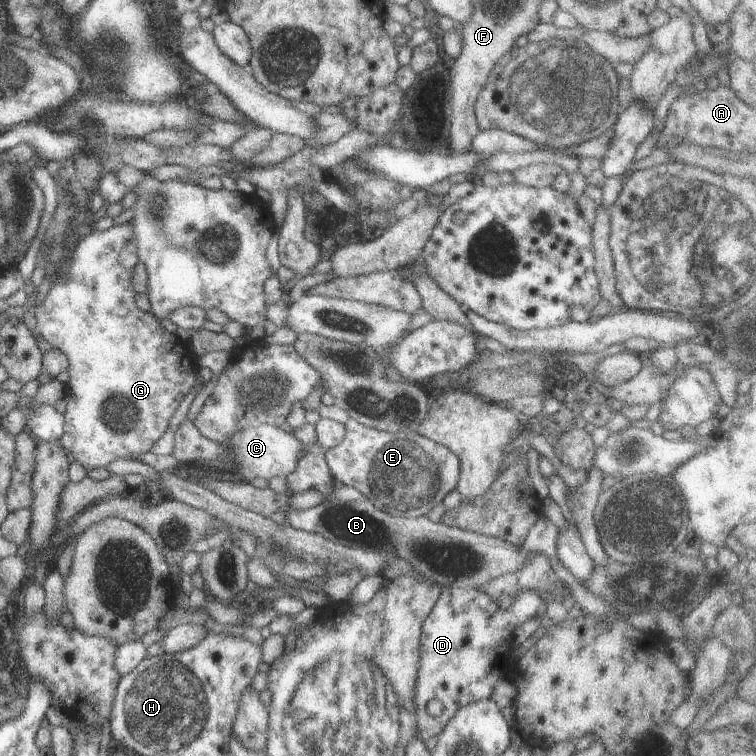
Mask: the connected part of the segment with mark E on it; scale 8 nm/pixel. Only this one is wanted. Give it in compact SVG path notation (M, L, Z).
M351 418L344 423L343 440L340 440L339 444L335 444L333 448L324 450L323 456L335 480L355 488L361 497L371 500L375 508L383 507L393 513L409 512L411 518L427 514L431 508L435 508L447 492L456 488L457 478L459 478L459 457L446 446L433 442L429 438L423 438L415 431L410 433L380 431Z

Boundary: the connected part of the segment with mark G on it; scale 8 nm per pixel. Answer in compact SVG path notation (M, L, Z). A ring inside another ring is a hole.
M127 222L117 225L111 225L109 228L99 232L89 233L84 236L73 254L71 254L71 260L67 264L67 274L63 280L57 280L53 286L47 292L45 300L35 306L33 312L33 318L35 318L35 324L33 324L33 332L37 332L39 338L43 338L43 341L47 343L51 349L57 348L59 352L65 354L68 360L67 383L62 386L63 398L66 402L66 409L64 411L64 426L63 432L59 437L59 448L65 452L65 454L72 454L74 460L77 460L86 471L95 471L96 469L105 469L107 464L111 464L113 460L119 460L119 458L131 458L131 460L137 460L139 454L150 450L151 446L163 436L165 430L168 428L169 418L173 416L173 412L179 406L179 402L187 395L187 392L195 385L195 368L194 356L186 349L186 345L183 340L178 338L175 334L170 334L153 318L150 312L142 311L137 308L135 300L133 300L134 287L133 287L133 267L137 263L138 258L136 254L135 242L131 238L131 226Z

